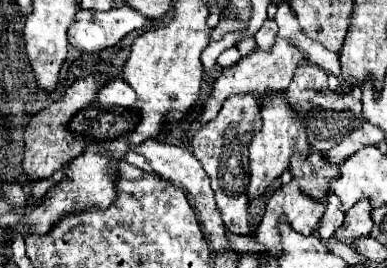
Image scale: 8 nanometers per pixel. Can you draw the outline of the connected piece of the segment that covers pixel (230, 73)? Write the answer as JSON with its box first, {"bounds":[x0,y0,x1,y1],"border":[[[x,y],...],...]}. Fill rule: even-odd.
{"bounds":[202,36,304,122],"border":[[[276,36],[276,42],[274,42],[274,46],[268,52],[256,48],[252,54],[244,56],[238,64],[234,64],[232,68],[224,70],[222,76],[216,80],[216,84],[214,84],[214,88],[210,92],[210,98],[204,104],[202,122],[212,120],[218,114],[218,110],[222,108],[222,102],[228,96],[232,96],[232,94],[254,94],[254,96],[262,98],[268,88],[272,88],[272,90],[286,90],[286,86],[290,84],[290,80],[294,76],[294,70],[300,66],[302,60],[304,60],[302,50],[298,46],[294,46],[290,40],[280,38],[280,36]]]}

